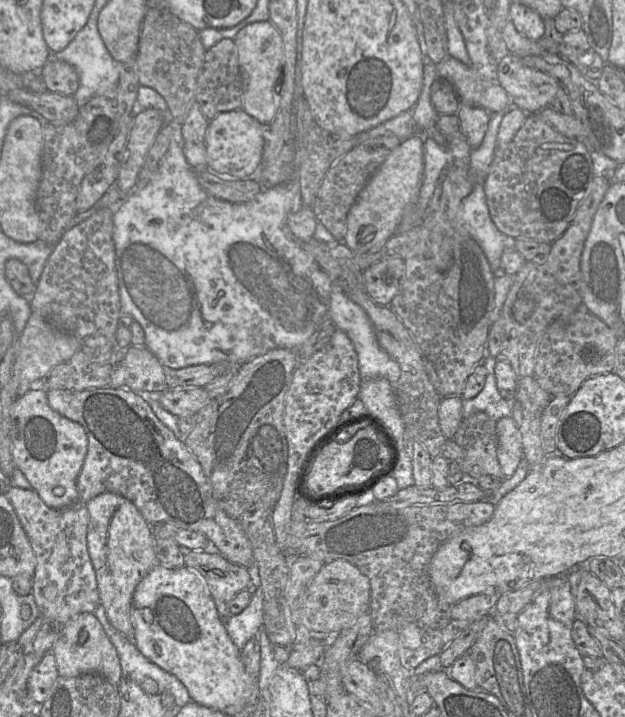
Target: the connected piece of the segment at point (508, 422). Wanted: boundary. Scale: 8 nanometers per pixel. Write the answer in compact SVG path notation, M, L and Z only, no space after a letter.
M512 416L497 421L497 458L503 476L511 477L523 458L522 435Z

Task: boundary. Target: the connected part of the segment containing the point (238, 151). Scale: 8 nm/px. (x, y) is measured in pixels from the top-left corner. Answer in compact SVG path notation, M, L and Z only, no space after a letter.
M242 108L222 112L209 121L204 143L208 168L212 172L245 179L261 165L264 147L263 125Z

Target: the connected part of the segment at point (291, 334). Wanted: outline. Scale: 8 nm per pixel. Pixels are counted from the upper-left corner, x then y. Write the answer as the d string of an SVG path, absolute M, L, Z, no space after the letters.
M173 127L168 151L161 161L156 175L145 187L135 189L132 194L125 197L113 214L115 267L122 313L129 314L141 325L145 334L144 346L163 365L173 369L220 362L228 362L238 366L275 348L295 349L302 345L322 323L330 320L328 310L333 289L331 276L320 267L311 254L289 240L284 233L289 215L302 207L297 171L288 181L263 189L249 202L231 203L209 195L201 187L197 173L187 163L183 152L183 144L180 127Z

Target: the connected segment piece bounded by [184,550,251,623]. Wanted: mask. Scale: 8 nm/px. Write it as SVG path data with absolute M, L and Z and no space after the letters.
M195 550L184 556L185 567L196 572L205 582L222 622L231 617L229 604L241 591L250 588L249 568L231 563L219 553Z

